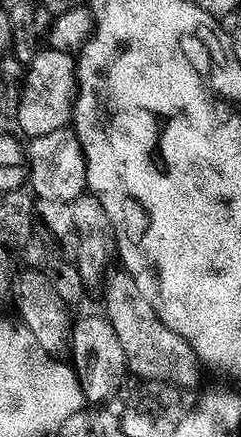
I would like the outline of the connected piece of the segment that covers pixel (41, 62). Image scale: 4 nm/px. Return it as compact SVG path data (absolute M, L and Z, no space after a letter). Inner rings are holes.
M39 48L25 66L26 78L16 97L16 125L30 137L46 137L57 134L71 124L74 116L74 99L78 87L78 70L73 52L64 49Z

